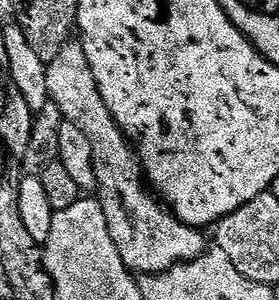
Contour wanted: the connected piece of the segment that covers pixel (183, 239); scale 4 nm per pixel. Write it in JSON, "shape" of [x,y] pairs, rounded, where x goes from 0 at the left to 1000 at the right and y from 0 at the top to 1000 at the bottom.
{"shape":[[[254,137],[215,163],[204,190],[165,213],[165,253],[172,257],[172,310],[179,340],[208,353],[208,383],[237,393],[247,420],[287,430],[308,467],[337,500],[333,620],[351,623],[344,660],[351,680],[373,697],[373,723],[387,737],[387,770],[401,777],[401,807],[416,817],[416,843],[430,843],[430,870],[470,910],[498,920],[566,917],[581,903],[616,897],[638,877],[681,877],[703,857],[728,850],[746,830],[746,807],[720,767],[706,757],[659,750],[609,707],[606,690],[566,660],[563,647],[530,620],[509,567],[509,537],[495,527],[491,500],[452,460],[452,447],[430,430],[416,390],[373,350],[373,323],[358,323],[358,283],[344,283],[344,257],[330,257],[330,217],[315,217],[315,190],[301,177],[290,140]]]}

